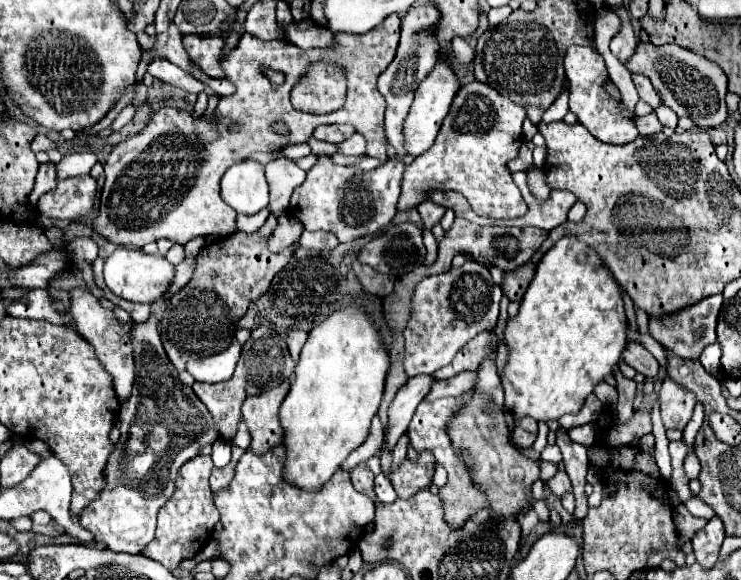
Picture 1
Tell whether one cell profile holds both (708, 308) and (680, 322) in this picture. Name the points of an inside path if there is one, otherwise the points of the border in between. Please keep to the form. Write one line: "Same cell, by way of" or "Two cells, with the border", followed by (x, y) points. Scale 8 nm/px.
Same cell, by way of (693, 312)

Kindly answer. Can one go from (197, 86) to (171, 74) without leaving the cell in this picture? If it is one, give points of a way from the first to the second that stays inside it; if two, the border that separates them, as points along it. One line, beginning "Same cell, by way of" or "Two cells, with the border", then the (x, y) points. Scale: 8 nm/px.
Same cell, by way of (183, 83)

